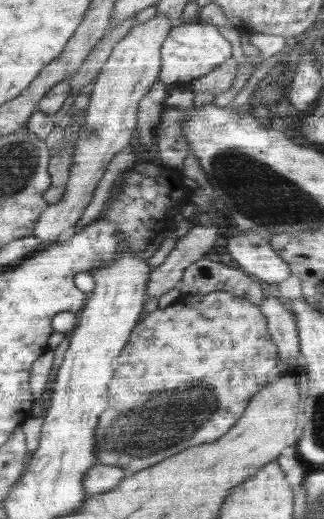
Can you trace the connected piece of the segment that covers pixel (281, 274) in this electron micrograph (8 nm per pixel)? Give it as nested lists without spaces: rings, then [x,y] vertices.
[[[243,233],[228,240],[232,264],[267,284],[279,284],[291,276],[290,265],[275,254],[272,246],[257,233]]]

